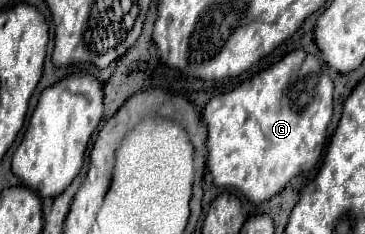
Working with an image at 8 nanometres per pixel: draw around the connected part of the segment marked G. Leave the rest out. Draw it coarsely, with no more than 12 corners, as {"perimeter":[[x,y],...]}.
{"perimeter":[[301,49],[203,111],[251,203],[317,165],[333,81]]}

